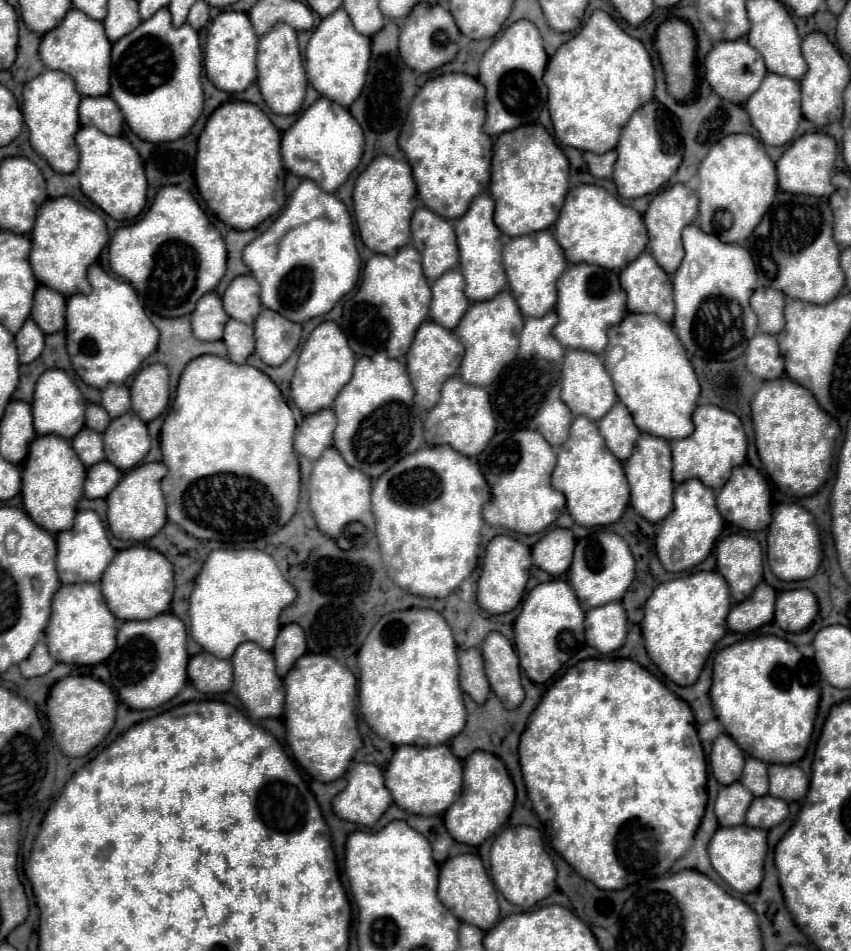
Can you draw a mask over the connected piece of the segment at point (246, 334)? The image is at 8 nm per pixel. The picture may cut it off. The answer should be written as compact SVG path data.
M229 320L225 326L223 342L229 352L229 360L235 364L245 364L247 356L255 350L255 336L253 326L241 324L239 320Z

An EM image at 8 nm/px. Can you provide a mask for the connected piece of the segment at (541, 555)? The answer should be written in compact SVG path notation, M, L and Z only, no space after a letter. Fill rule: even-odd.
M553 528L531 548L533 564L551 576L559 576L569 570L573 548L573 532L567 528Z

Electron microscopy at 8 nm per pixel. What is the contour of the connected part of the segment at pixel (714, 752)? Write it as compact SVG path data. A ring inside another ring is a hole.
M727 734L715 738L711 748L711 770L719 784L727 786L741 778L745 766L745 752L735 744L735 740Z

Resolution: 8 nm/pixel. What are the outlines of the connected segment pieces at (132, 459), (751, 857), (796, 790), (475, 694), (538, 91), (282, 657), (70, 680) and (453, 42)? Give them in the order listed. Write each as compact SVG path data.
M127 412L111 420L109 428L103 432L103 444L107 460L121 470L129 470L149 452L147 424L137 414Z
M749 826L719 828L709 842L709 858L717 874L737 892L755 892L763 880L763 862L767 854L767 832Z
M771 764L769 766L769 794L785 802L801 800L807 794L809 778L795 764Z
M469 648L459 652L461 666L461 688L467 692L477 704L483 704L489 696L489 680L483 666L483 656L479 648Z
M529 20L513 22L483 54L479 62L479 82L483 82L487 88L487 120L483 130L489 136L537 122L547 102L547 86L543 84L547 60L549 58L543 48L539 30Z
M287 624L281 628L277 636L277 644L273 648L275 664L277 664L277 674L285 676L293 662L307 652L307 642L305 642L305 632L297 624Z
M65 676L59 680L47 700L47 716L53 728L53 736L65 756L79 758L89 754L113 728L115 724L117 698L113 690L93 676Z
M417 4L417 8L413 8L413 12L401 24L399 52L401 52L403 62L411 70L427 74L427 72L437 70L455 58L455 54L459 52L459 36L461 36L459 28L447 8L443 8L439 4L437 6Z

